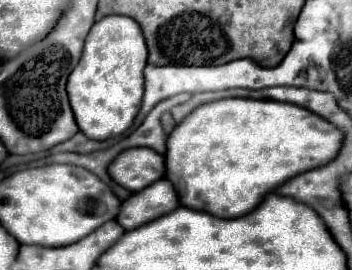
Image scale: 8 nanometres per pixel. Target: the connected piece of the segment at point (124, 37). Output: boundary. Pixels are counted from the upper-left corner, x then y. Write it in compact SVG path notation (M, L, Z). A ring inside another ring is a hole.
M106 16L92 26L82 58L66 84L76 124L86 138L108 140L124 134L132 126L144 96L146 60L146 42L138 22L132 18Z

